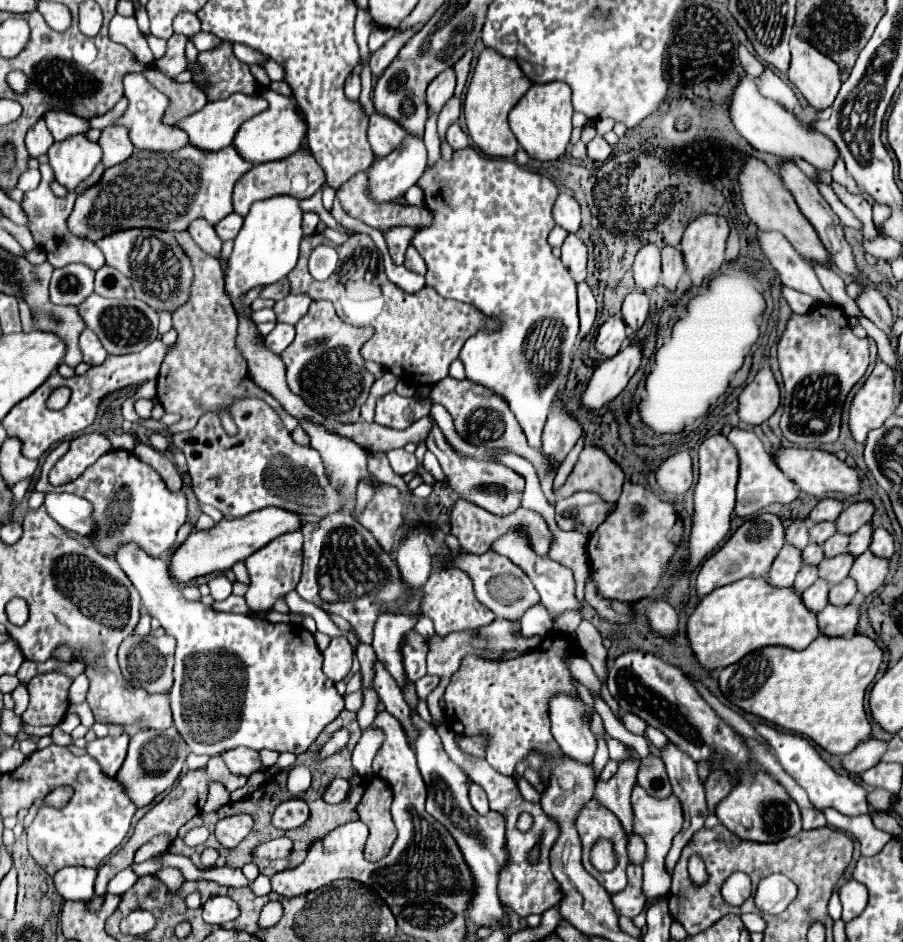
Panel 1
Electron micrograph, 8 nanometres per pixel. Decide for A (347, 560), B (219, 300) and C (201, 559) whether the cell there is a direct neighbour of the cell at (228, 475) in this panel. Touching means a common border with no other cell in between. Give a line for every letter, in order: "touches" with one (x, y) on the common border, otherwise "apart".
A: touches (330, 514)
B: touches (233, 419)
C: touches (264, 508)

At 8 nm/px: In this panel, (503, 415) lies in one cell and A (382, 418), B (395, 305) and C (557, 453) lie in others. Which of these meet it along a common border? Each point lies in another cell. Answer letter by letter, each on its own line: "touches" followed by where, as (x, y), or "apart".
A: touches (430, 395)
B: touches (440, 380)
C: touches (549, 458)

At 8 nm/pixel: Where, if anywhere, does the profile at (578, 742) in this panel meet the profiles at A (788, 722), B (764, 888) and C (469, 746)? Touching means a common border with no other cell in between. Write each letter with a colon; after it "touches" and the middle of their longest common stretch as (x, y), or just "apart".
A: apart
B: apart
C: apart

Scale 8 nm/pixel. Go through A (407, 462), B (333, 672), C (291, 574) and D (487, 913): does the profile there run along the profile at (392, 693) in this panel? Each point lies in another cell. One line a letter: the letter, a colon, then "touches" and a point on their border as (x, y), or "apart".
A: apart
B: apart
C: apart
D: touches (411, 715)

